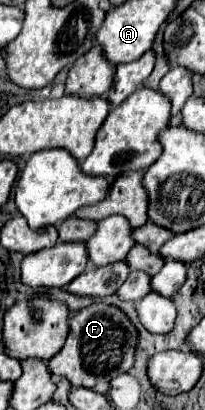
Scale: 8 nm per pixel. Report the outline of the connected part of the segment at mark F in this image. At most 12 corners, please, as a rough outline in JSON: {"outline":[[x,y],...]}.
{"outline":[[97,300],[71,318],[47,362],[73,388],[133,366],[137,330]]}

